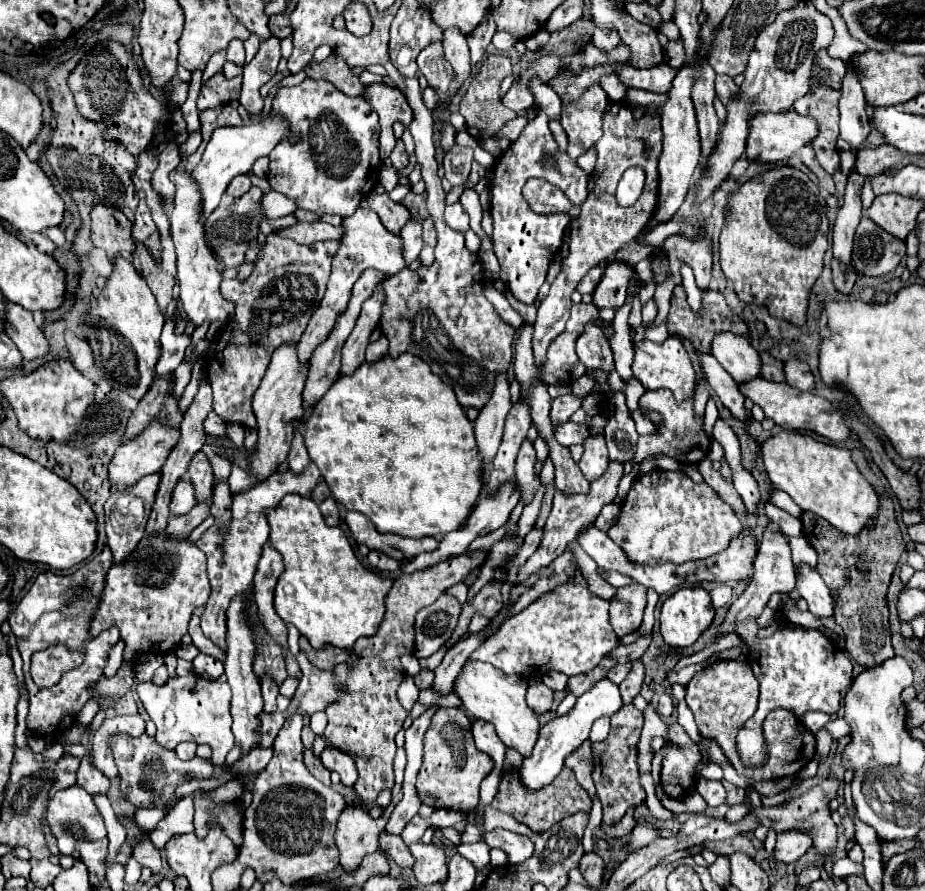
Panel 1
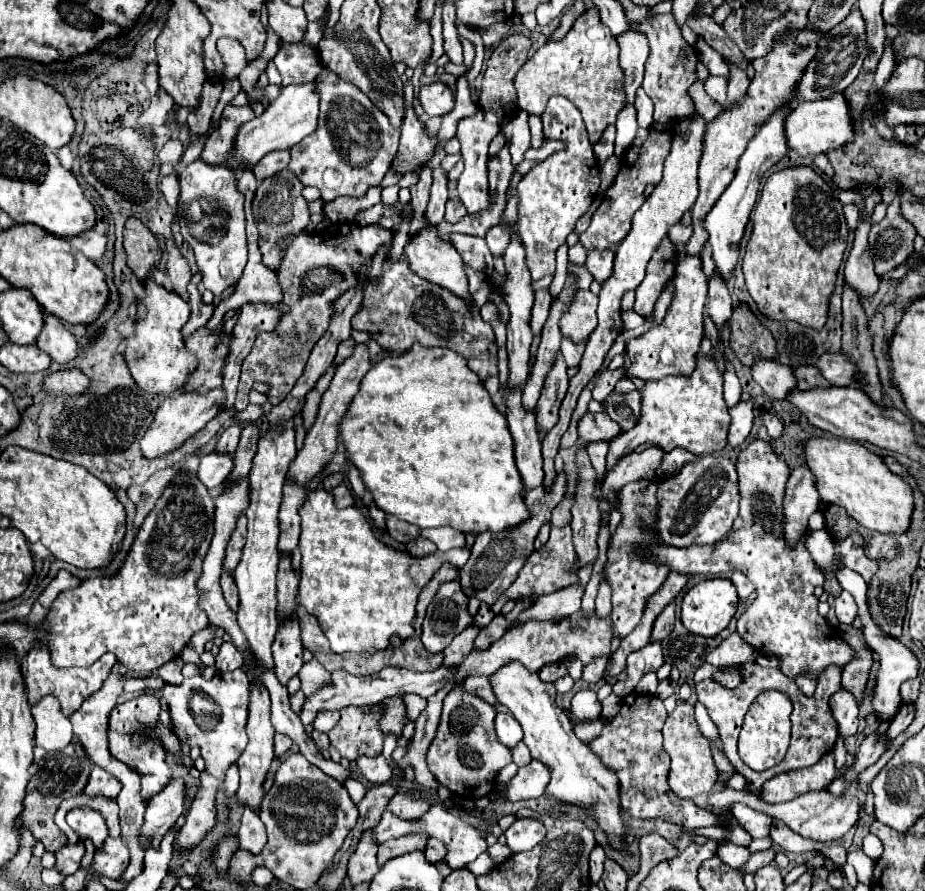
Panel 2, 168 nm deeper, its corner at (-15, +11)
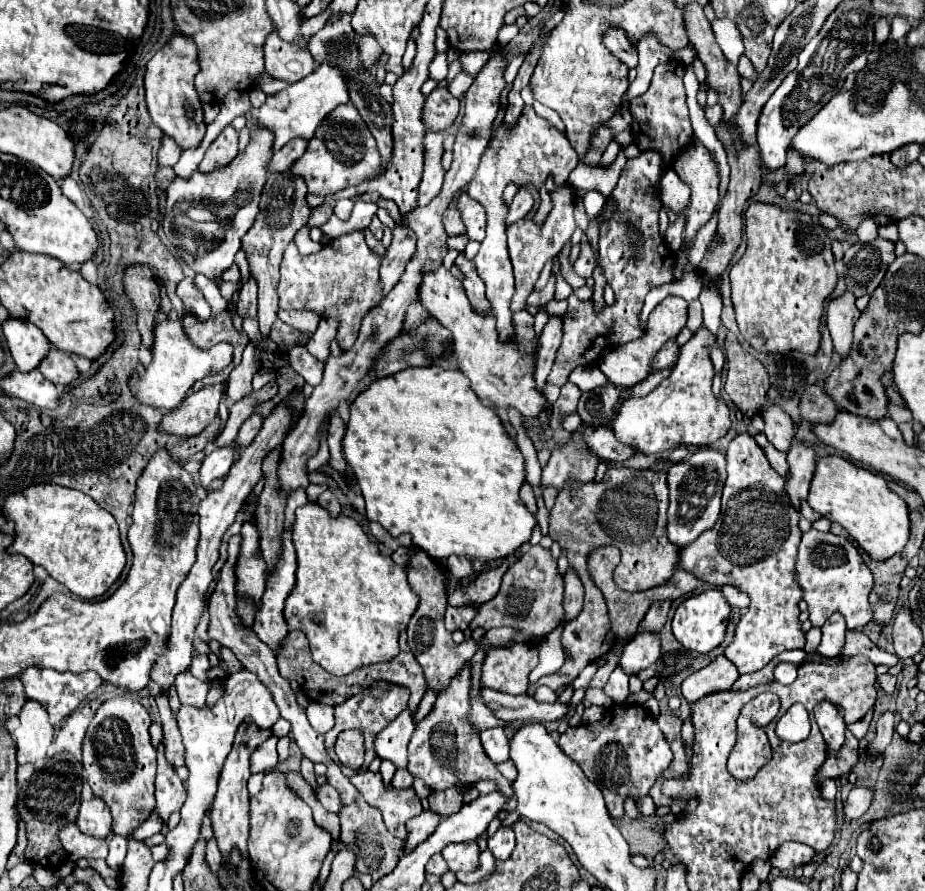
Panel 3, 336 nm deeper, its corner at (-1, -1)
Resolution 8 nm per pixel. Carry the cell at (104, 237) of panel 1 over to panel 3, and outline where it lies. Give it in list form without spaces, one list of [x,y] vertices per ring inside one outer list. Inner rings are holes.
[[[131,264],[123,270],[125,294],[137,312],[137,328],[141,332],[143,344],[149,348],[153,344],[153,322],[159,310],[159,286],[145,264]]]

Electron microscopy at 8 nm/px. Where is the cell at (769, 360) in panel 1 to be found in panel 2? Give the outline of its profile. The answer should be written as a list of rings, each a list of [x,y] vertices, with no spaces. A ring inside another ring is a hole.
[[[801,366],[795,370],[795,376],[797,376],[799,390],[813,390],[813,388],[829,388],[831,386],[831,382],[827,382],[815,366]]]

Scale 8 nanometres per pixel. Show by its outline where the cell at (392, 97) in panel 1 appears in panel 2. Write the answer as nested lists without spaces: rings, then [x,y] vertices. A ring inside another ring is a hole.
[[[433,82],[421,88],[419,100],[427,116],[443,116],[455,106],[455,92],[443,82]]]

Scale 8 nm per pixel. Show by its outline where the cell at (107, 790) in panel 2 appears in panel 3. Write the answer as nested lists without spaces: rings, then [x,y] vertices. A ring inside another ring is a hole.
[[[93,796],[91,800],[83,800],[77,816],[77,826],[85,830],[85,834],[93,834],[97,838],[107,838],[111,828],[111,812],[101,798]]]

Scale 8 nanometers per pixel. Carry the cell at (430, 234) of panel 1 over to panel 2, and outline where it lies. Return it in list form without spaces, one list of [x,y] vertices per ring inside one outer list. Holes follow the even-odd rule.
[[[451,196],[451,198],[447,200],[445,220],[447,220],[447,222],[459,222],[465,214],[467,214],[467,210],[465,210],[463,202],[459,202],[459,198],[457,198],[457,196]]]

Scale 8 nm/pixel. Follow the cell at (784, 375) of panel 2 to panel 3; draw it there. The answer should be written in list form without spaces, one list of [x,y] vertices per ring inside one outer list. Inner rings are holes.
[[[769,404],[761,410],[763,422],[765,422],[765,436],[777,450],[787,452],[793,440],[793,420],[785,410],[781,410],[777,404]]]

